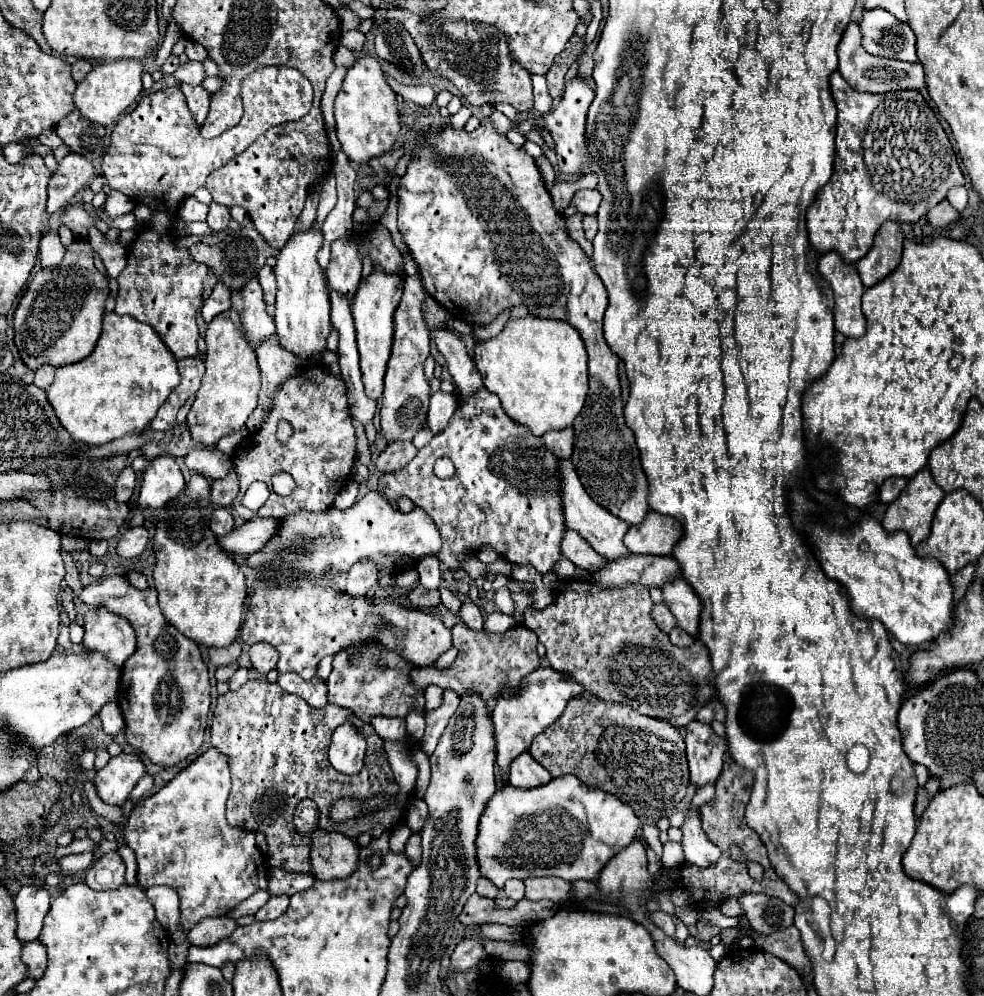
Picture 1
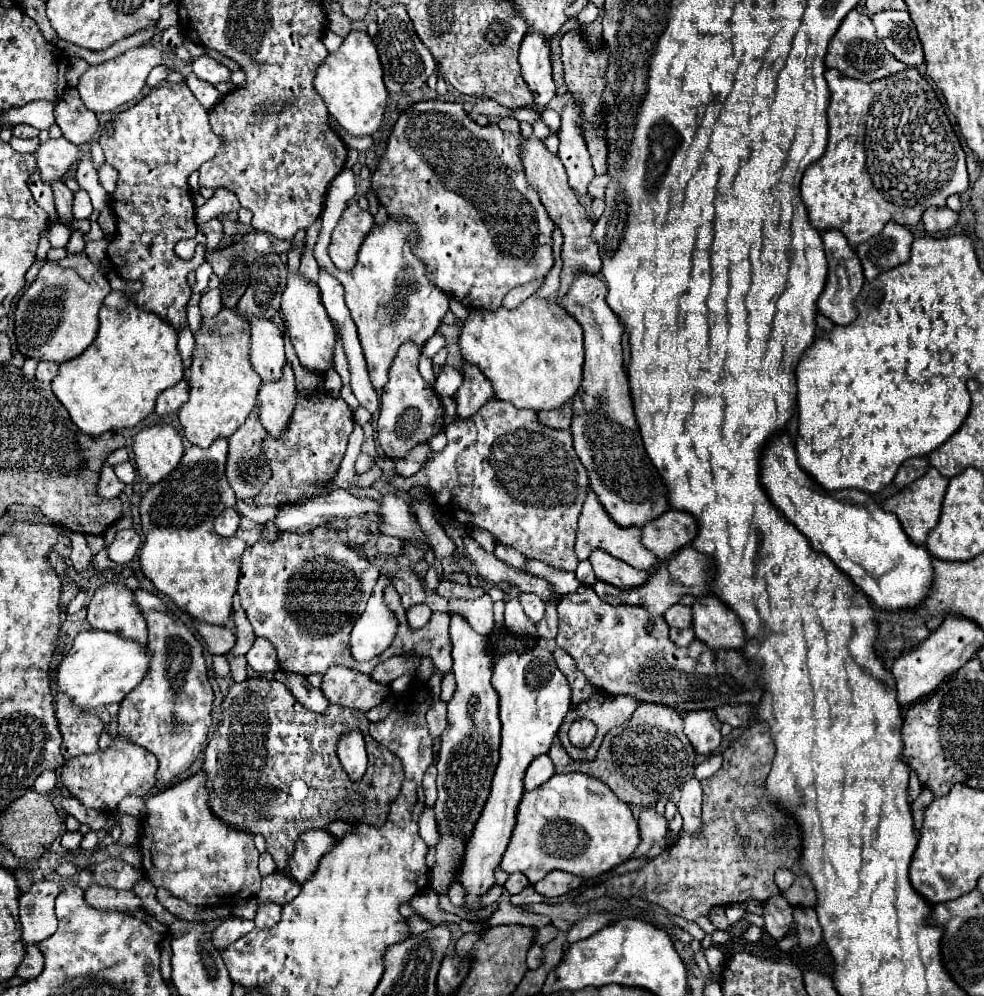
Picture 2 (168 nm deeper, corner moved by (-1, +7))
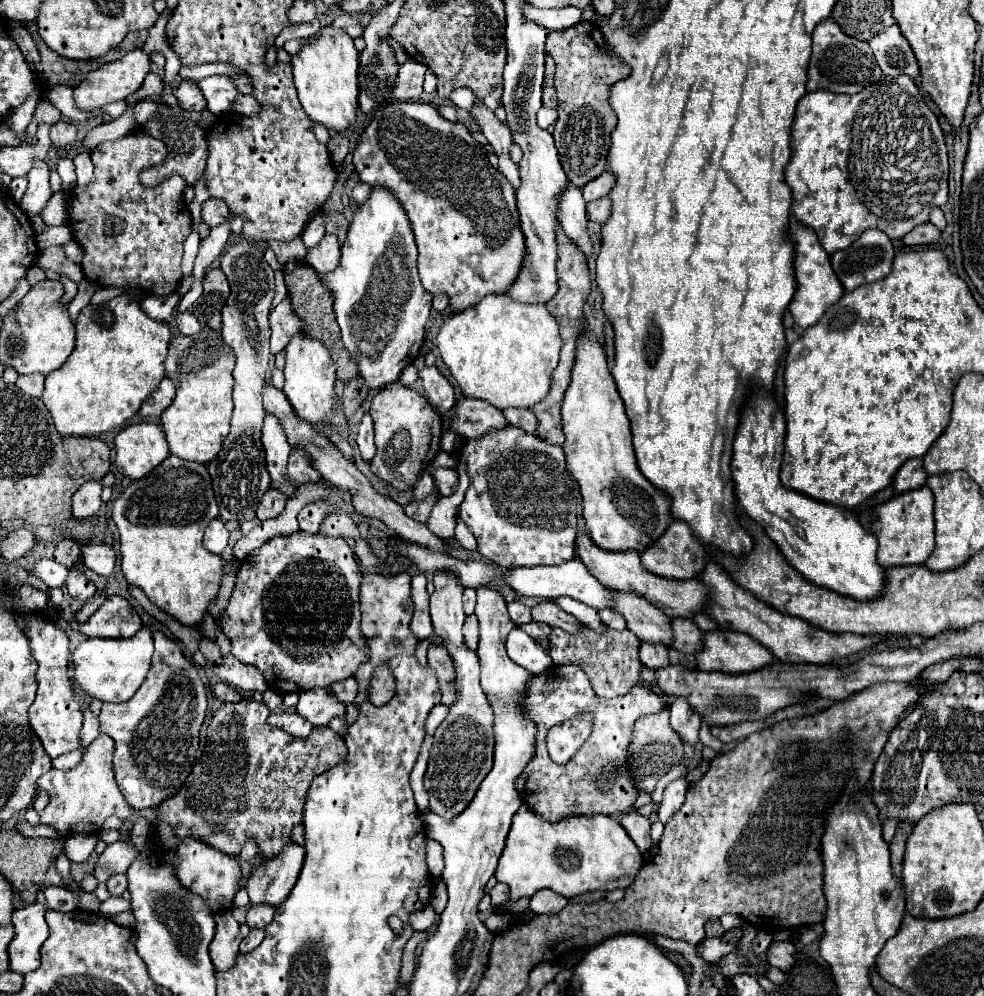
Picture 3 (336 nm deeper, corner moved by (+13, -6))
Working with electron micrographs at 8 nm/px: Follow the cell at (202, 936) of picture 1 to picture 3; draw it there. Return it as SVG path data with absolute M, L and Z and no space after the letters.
M221 912L215 916L215 936L209 946L209 956L215 966L215 970L227 970L233 966L235 956L239 954L241 934L239 934L239 922L231 916L231 912Z

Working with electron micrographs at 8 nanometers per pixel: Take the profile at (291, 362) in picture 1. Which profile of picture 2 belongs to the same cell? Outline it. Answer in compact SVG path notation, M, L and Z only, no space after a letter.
M287 363L283 369L283 377L279 381L263 383L259 389L259 417L267 433L275 439L287 429L287 423L295 409L295 381L293 381L293 369Z

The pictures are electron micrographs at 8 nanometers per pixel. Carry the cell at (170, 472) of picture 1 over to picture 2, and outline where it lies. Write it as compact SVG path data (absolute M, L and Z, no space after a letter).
M157 423L143 427L133 437L133 453L143 481L155 485L177 467L183 455L183 441L173 425Z

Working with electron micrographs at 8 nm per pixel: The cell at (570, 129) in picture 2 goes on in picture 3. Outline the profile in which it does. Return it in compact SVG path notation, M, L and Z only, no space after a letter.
M567 184L557 198L557 216L565 230L565 234L589 256L591 240L587 234L587 216L585 216L585 200L581 190L573 184Z

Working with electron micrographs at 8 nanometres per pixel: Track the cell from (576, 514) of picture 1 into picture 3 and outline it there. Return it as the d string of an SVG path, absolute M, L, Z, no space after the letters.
M579 532L577 534L577 558L585 564L585 568L607 588L613 590L625 590L625 592L637 592L639 596L645 596L651 604L655 604L657 608L661 608L669 618L673 616L683 616L689 618L695 612L701 612L707 590L703 588L703 584L699 584L697 578L691 580L669 580L669 578L661 578L655 576L651 572L647 572L641 562L639 562L639 554L635 550L623 550L623 552L607 552L601 550L589 536L587 532Z

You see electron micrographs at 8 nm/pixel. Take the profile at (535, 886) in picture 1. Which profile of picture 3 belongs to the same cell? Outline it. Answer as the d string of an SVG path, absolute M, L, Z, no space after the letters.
M545 888L545 890L539 890L539 892L535 892L531 896L529 908L535 914L557 914L565 904L567 904L567 898L565 896L559 896L557 892Z

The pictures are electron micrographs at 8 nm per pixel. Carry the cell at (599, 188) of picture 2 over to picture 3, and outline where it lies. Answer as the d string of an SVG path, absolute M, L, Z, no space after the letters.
M603 172L599 178L595 178L593 182L589 182L589 184L583 188L583 198L585 198L587 202L593 202L593 200L597 200L597 198L603 198L603 196L609 192L609 188L613 188L613 184L615 184L613 174L611 174L611 172Z

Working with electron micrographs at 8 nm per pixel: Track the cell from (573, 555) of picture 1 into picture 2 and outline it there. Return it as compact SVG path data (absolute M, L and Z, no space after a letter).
M593 551L589 561L599 581L605 581L619 589L635 589L635 587L641 587L649 579L649 571L635 571L631 565L619 559L613 559L611 555L603 551Z

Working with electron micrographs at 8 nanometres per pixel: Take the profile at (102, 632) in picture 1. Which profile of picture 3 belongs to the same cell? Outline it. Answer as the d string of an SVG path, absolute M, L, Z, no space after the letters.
M109 596L87 622L75 622L73 628L89 638L133 638L141 630L141 618L121 596Z

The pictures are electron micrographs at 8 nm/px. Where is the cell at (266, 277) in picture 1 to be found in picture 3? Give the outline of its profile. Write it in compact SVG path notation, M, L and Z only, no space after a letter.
M235 240L223 258L221 270L225 272L231 294L221 310L223 326L221 336L223 340L235 350L237 364L233 370L233 420L231 432L223 442L221 452L207 464L209 474L213 478L213 490L219 504L219 518L221 520L251 520L257 514L259 502L269 488L271 476L265 468L265 452L261 446L261 424L263 424L263 404L261 404L261 386L265 376L269 374L269 304L275 294L273 270L263 260L265 248L255 244L253 240Z

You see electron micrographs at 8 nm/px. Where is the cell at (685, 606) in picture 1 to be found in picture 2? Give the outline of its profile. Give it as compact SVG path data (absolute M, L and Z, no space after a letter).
M715 595L699 597L693 605L693 631L711 649L743 649L747 635L737 615Z

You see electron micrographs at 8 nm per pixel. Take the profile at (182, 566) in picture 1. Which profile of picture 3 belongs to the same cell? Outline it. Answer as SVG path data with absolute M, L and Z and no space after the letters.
M169 456L167 460L163 460L159 468L145 476L145 480L131 482L113 504L113 520L119 528L121 538L121 570L127 584L141 588L155 606L171 614L183 626L199 626L205 610L217 598L223 576L229 570L239 570L241 566L239 560L223 560L203 546L203 532L207 524L217 516L219 508L215 502L207 466L199 462L187 462L177 456Z

